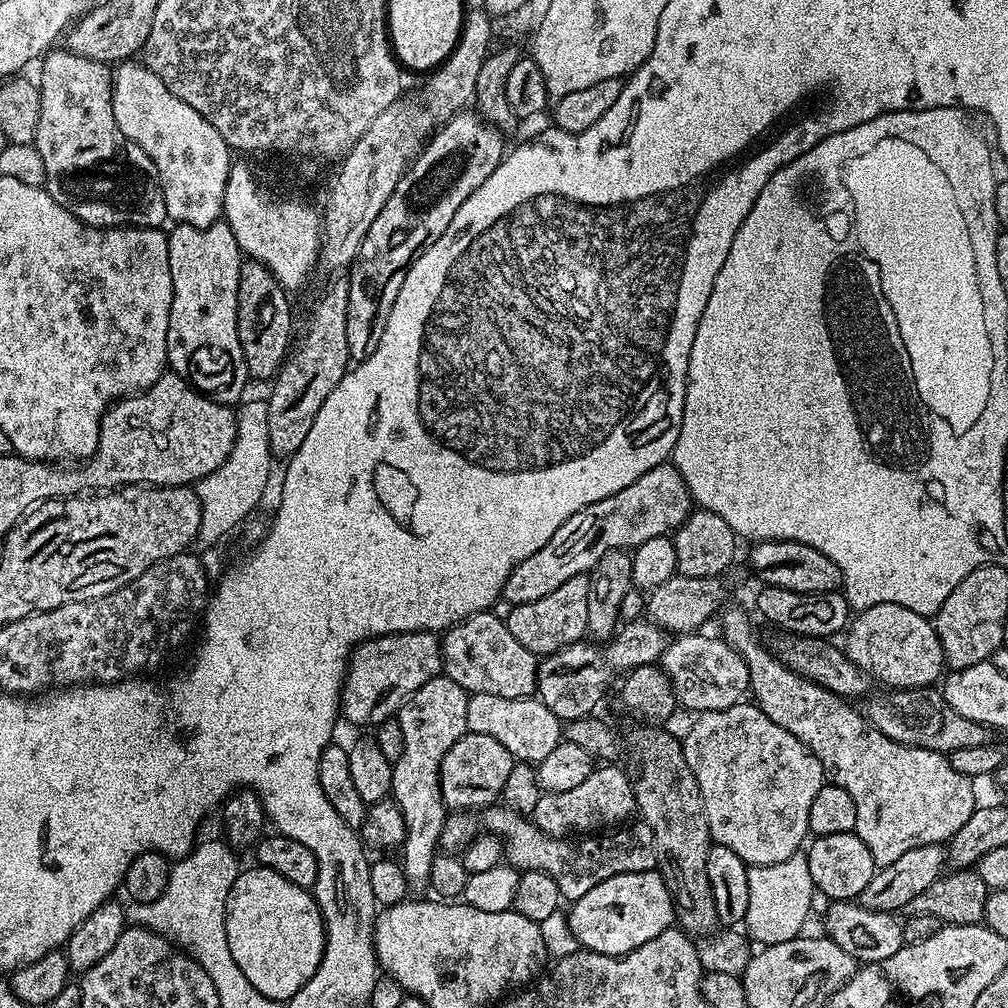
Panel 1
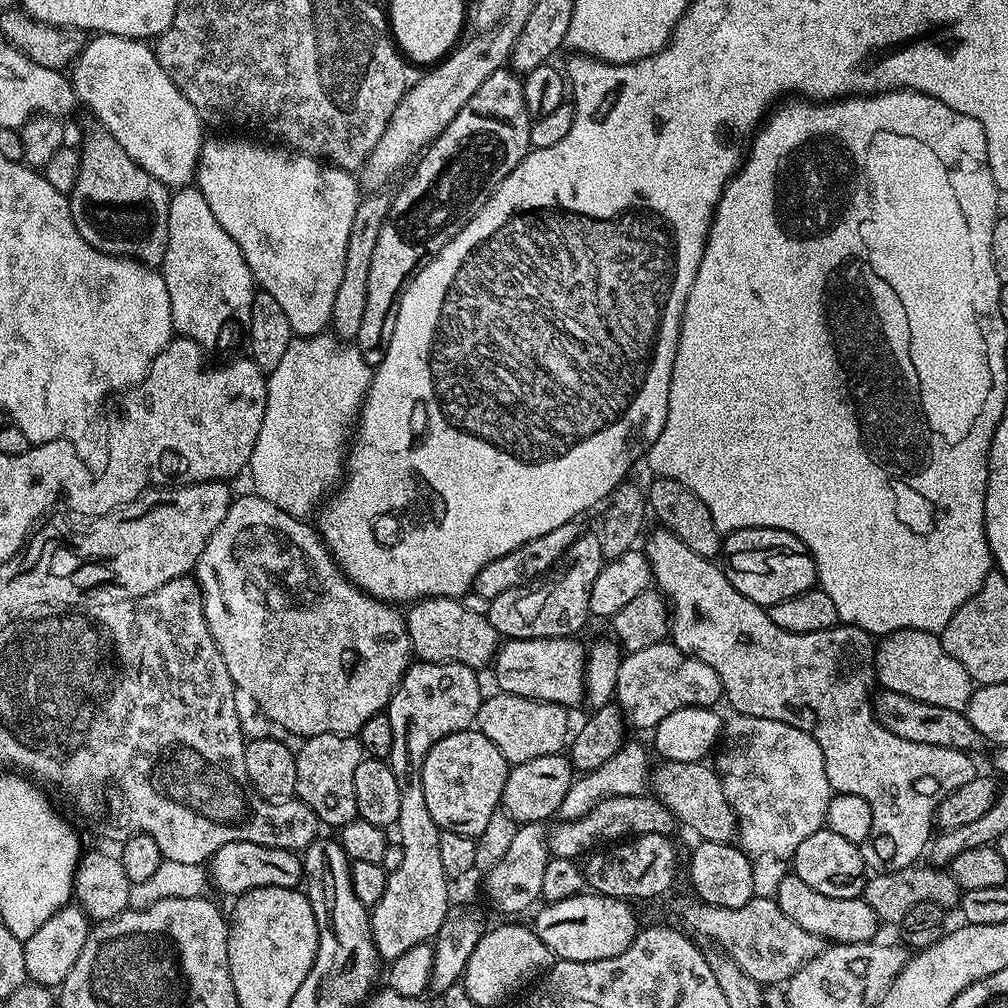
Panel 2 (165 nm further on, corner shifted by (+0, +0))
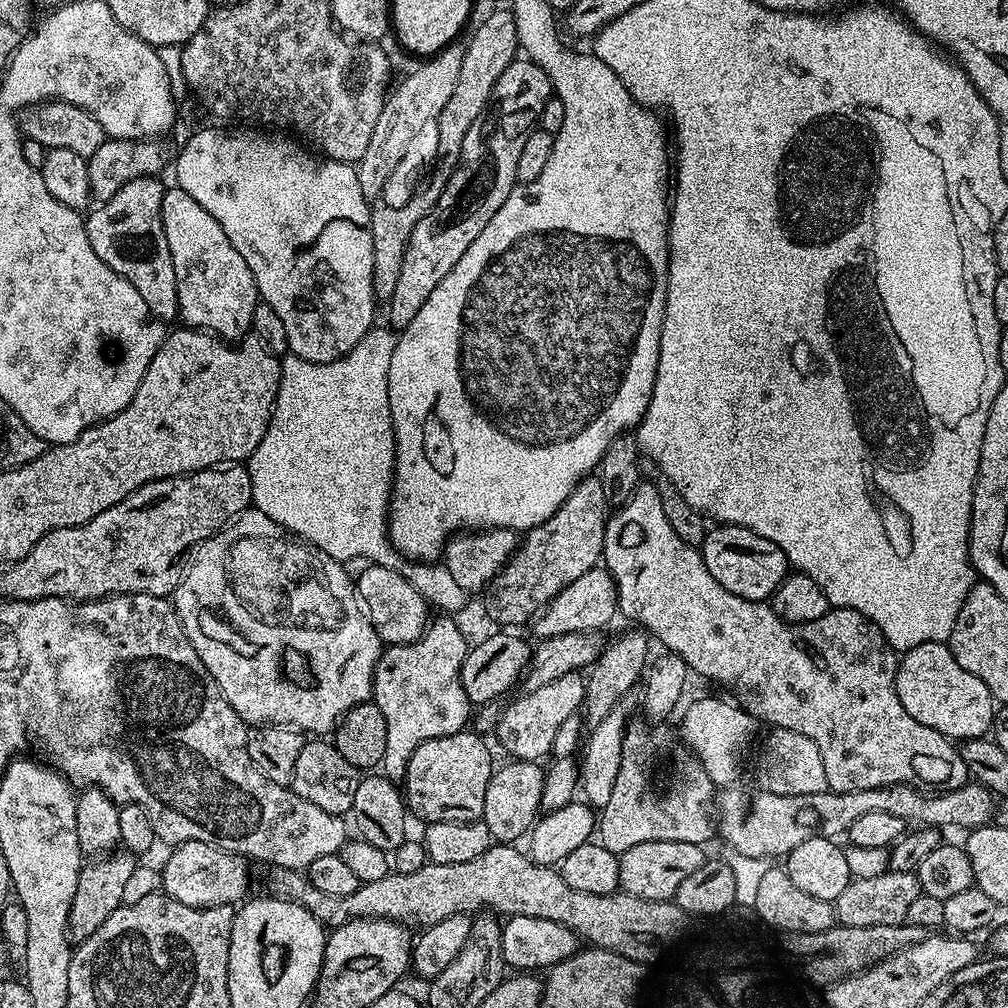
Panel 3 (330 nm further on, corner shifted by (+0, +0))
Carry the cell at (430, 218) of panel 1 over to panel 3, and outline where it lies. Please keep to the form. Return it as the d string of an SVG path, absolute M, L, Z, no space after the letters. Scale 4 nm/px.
M517 58L502 70L502 78L498 78L498 86L494 86L490 111L466 132L454 174L450 174L438 202L410 234L402 270L398 270L398 286L394 286L394 294L386 304L393 329L402 330L412 321L414 314L422 310L422 302L434 294L434 286L458 266L458 258L466 254L470 242L474 242L474 238L482 234L486 222L498 214L498 206L506 202L518 183L516 171L522 145L529 131L537 127L542 108L553 96L546 70L532 60Z

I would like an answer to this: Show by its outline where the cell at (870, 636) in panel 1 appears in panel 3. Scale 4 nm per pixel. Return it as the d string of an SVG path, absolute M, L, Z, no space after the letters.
M922 642L899 657L896 665L896 693L906 714L938 730L953 742L979 740L989 735L998 711L990 690L982 678L974 678L970 670L958 666L958 658L944 642Z

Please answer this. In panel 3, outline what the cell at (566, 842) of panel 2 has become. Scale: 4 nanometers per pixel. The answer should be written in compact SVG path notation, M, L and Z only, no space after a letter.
M629 723L624 730L614 806L603 809L599 817L598 843L617 854L642 842L707 845L707 840L718 832L712 791L710 774L706 774L702 762L689 748L681 747L681 752L672 744L663 748L659 738L646 725Z

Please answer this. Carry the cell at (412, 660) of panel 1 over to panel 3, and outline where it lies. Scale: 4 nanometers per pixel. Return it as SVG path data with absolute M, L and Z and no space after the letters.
M257 510L241 512L227 526L196 545L187 561L184 577L181 578L180 585L174 593L176 613L184 627L186 638L190 638L190 646L198 650L198 658L202 658L206 670L222 690L226 702L230 702L232 709L244 719L245 724L291 726L305 734L328 734L339 724L340 717L347 714L351 708L372 700L372 683L376 664L380 661L382 641L380 635L374 630L374 626L368 621L353 577L351 575L348 577L348 572L344 568L347 567L341 561L330 558L330 554L301 540L278 522L274 522L274 519L268 518L266 514Z

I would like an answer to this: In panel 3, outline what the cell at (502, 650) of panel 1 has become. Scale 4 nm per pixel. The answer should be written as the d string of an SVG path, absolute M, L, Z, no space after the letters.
M369 563L355 577L354 583L359 595L361 605L367 615L368 621L380 635L385 645L409 644L428 629L430 623L430 605L424 600L422 594L410 584L399 568L387 568L381 564Z

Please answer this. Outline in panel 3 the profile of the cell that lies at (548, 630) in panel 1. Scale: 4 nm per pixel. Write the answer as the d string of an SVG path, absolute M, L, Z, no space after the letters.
M600 479L581 480L556 513L523 533L516 553L492 579L483 597L489 618L497 620L500 626L524 624L528 619L529 623L559 592L566 590L574 578L582 578L586 570L597 567L604 554L604 525L609 512L610 505Z

